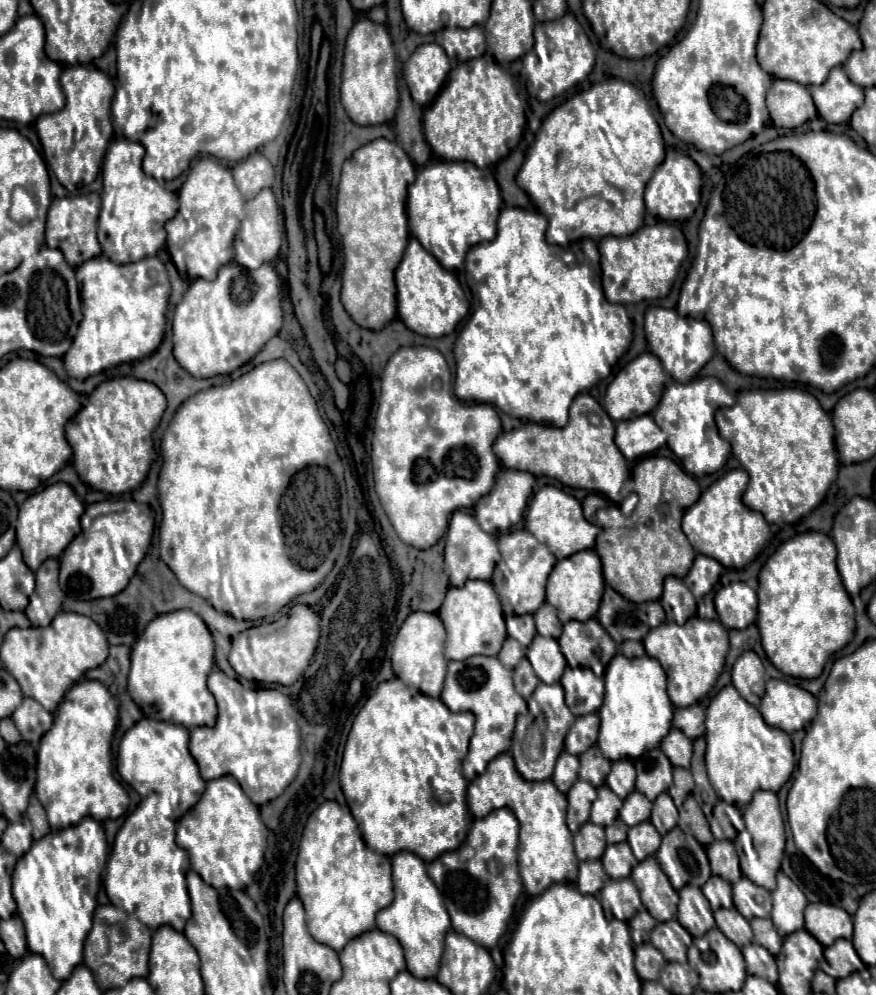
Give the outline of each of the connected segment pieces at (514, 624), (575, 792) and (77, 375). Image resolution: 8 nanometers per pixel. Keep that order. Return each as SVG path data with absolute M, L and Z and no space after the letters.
M508 615L506 627L508 627L508 635L516 639L524 649L532 643L536 635L536 625L532 615Z
M578 779L568 791L568 829L576 833L580 825L584 825L590 817L590 807L596 801L596 787L588 781Z
M94 257L76 268L76 279L84 319L70 351L62 357L70 377L84 381L120 363L140 361L158 349L166 327L164 315L170 295L168 273L158 257L146 257L128 265L112 263L108 257Z

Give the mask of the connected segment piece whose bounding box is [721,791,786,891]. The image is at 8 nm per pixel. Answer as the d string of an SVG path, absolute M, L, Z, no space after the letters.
M756 791L754 793L754 799L752 799L752 803L748 805L742 805L742 807L738 807L738 805L730 805L726 802L721 802L723 806L724 812L728 813L728 818L731 821L732 825L736 827L737 833L748 829L748 833L752 835L752 839L754 839L754 849L758 851L758 857L762 863L760 865L756 865L756 867L752 867L750 865L750 861L742 855L738 855L740 860L740 868L746 877L750 877L754 883L758 883L758 885L762 885L762 887L766 887L768 891L772 891L774 887L776 887L776 873L778 873L778 869L780 869L780 861L785 854L785 830L784 830L784 821L782 821L782 813L780 813L780 805L778 805L778 797L776 797L776 793L774 791Z

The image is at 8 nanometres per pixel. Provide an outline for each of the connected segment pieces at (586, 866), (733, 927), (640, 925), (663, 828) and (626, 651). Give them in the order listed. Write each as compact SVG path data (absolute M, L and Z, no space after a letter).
M600 859L584 861L584 863L580 863L580 875L578 875L576 887L578 887L578 891L594 895L600 891L600 887L604 887L604 883L608 883L608 879L610 877L606 875Z
M718 909L714 911L714 919L716 919L716 927L738 947L752 943L750 923L736 909Z
M646 909L638 911L633 918L628 921L632 942L636 945L643 943L655 925L655 919Z
M668 793L658 795L658 799L654 801L654 809L652 809L652 817L650 817L652 825L658 829L660 835L666 835L668 829L676 827L678 823L678 809L672 801L672 797Z
M622 643L620 653L626 657L642 657L646 651L644 651L642 643Z

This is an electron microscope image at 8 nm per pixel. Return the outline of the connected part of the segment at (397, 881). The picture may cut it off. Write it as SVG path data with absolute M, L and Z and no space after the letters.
M400 851L392 857L392 881L394 881L394 901L390 907L376 915L376 925L380 931L394 935L406 957L408 971L418 979L434 979L440 967L440 957L444 951L444 935L450 929L450 917L444 907L440 891L426 875L426 865L418 855L410 851Z

